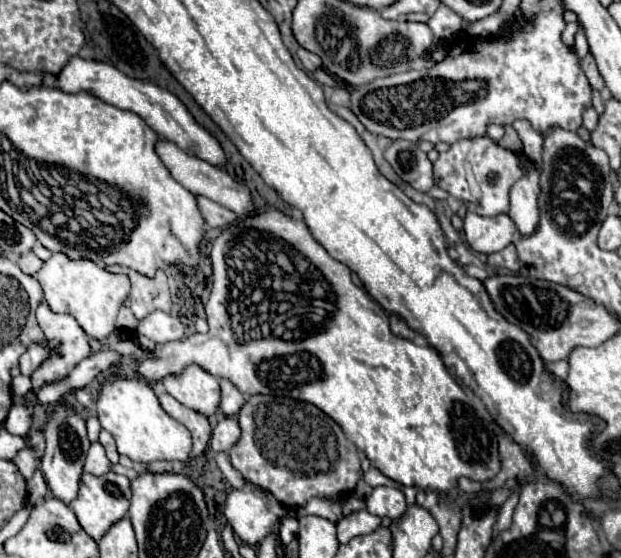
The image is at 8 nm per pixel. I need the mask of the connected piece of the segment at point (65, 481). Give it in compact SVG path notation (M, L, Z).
M58 406L58 410L50 416L46 428L46 452L40 462L40 470L48 482L48 488L56 498L60 498L64 504L70 504L78 496L78 486L80 486L80 476L84 468L84 460L90 448L90 440L86 436L86 422L82 416L74 412L70 406Z

